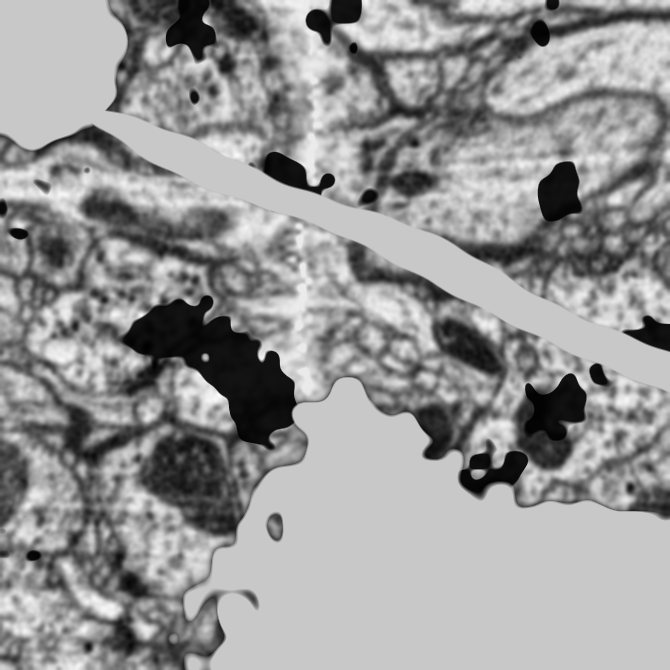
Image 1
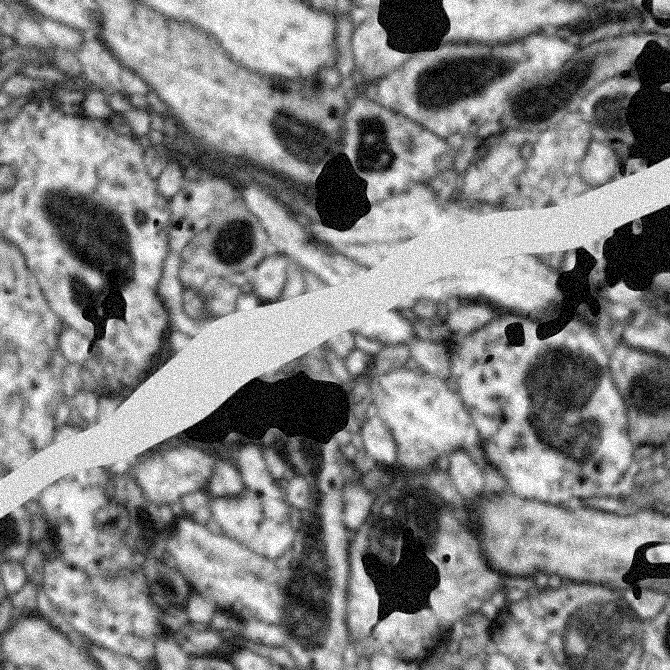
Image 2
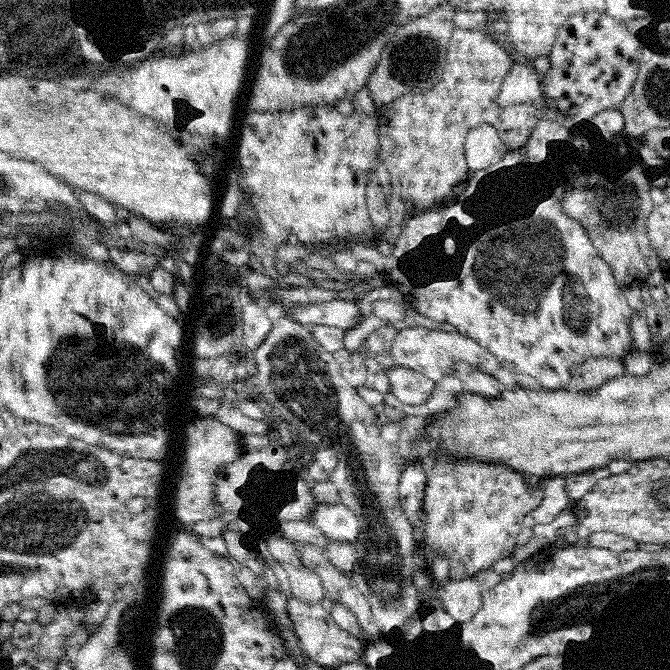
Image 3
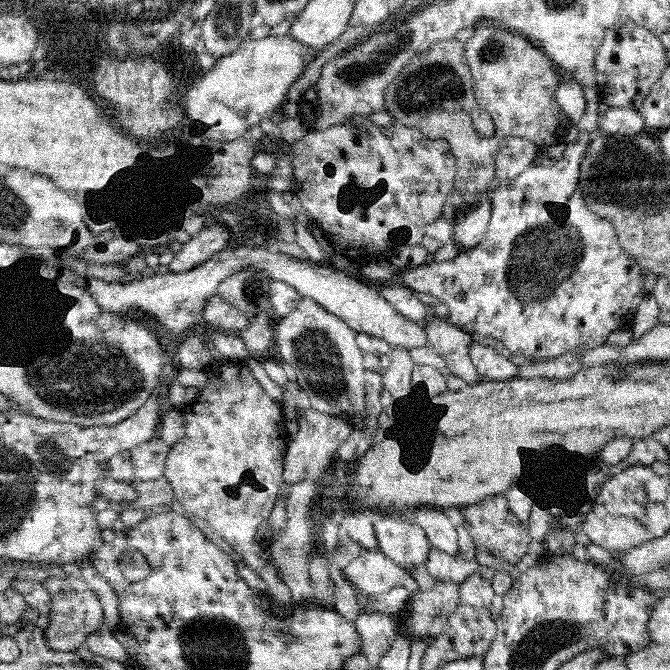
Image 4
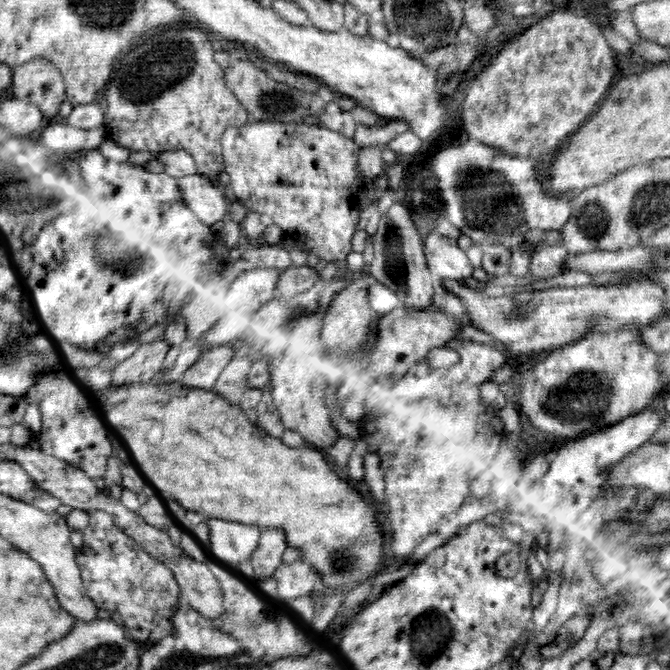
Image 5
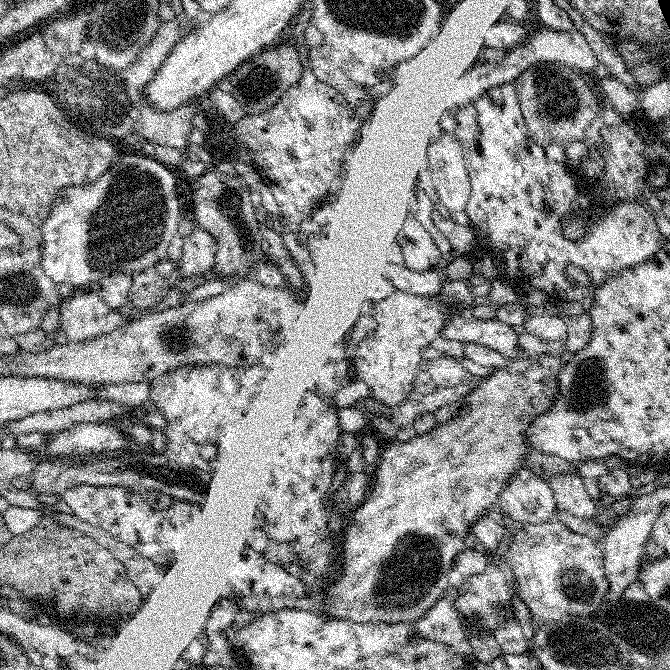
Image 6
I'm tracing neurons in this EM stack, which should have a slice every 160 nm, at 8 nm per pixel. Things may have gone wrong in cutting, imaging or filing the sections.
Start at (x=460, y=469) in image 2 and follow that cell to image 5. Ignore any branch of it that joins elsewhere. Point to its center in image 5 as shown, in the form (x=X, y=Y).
(x=251, y=290)

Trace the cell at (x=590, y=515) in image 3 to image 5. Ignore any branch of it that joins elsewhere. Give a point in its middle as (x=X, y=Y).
(x=4, y=476)

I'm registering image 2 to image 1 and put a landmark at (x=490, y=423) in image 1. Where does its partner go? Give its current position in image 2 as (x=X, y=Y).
(x=157, y=308)

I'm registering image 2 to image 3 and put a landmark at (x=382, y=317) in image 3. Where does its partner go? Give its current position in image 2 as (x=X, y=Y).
(x=408, y=353)

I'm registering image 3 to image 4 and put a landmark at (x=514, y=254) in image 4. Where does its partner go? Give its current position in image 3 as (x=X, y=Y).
(x=482, y=250)

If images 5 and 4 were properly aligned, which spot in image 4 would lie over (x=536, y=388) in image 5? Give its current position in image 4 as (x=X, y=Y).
(x=126, y=372)

